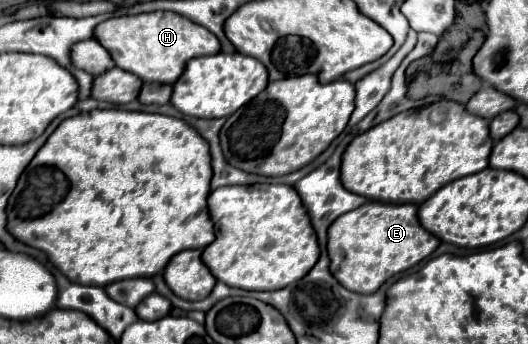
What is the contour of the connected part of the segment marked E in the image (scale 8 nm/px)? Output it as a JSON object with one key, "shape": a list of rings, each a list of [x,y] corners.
{"shape":[[[365,202],[363,206],[339,216],[329,226],[329,268],[331,274],[339,278],[343,286],[347,286],[347,290],[369,294],[391,276],[405,272],[425,260],[437,246],[439,240],[419,224],[415,204]]]}

